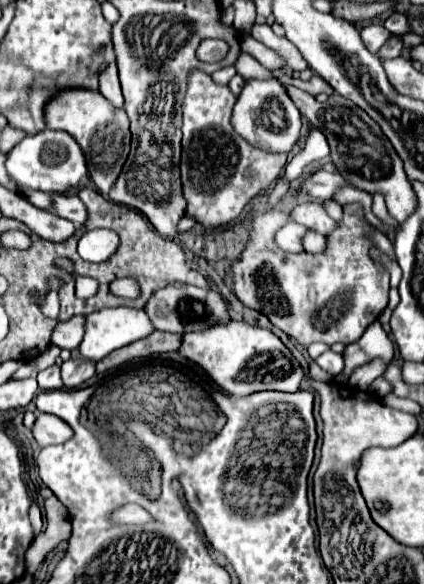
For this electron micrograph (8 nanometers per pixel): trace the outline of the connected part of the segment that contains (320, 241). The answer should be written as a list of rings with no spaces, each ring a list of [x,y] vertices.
[[[309,231],[303,239],[303,245],[305,245],[307,253],[321,253],[327,247],[327,237],[317,233],[317,231]]]

